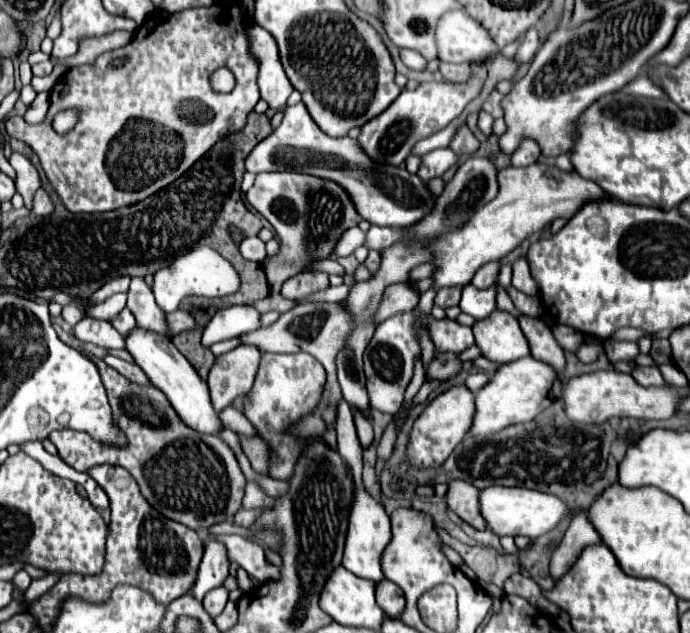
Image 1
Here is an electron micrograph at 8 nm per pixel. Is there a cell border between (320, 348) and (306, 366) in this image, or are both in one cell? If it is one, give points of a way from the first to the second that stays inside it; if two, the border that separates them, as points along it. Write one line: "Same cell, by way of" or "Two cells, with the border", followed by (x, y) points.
Two cells, with the border (261, 354), (306, 352), (314, 356), (315, 360), (318, 360), (319, 364), (323, 365), (326, 372), (326, 382), (318, 406), (297, 420)

